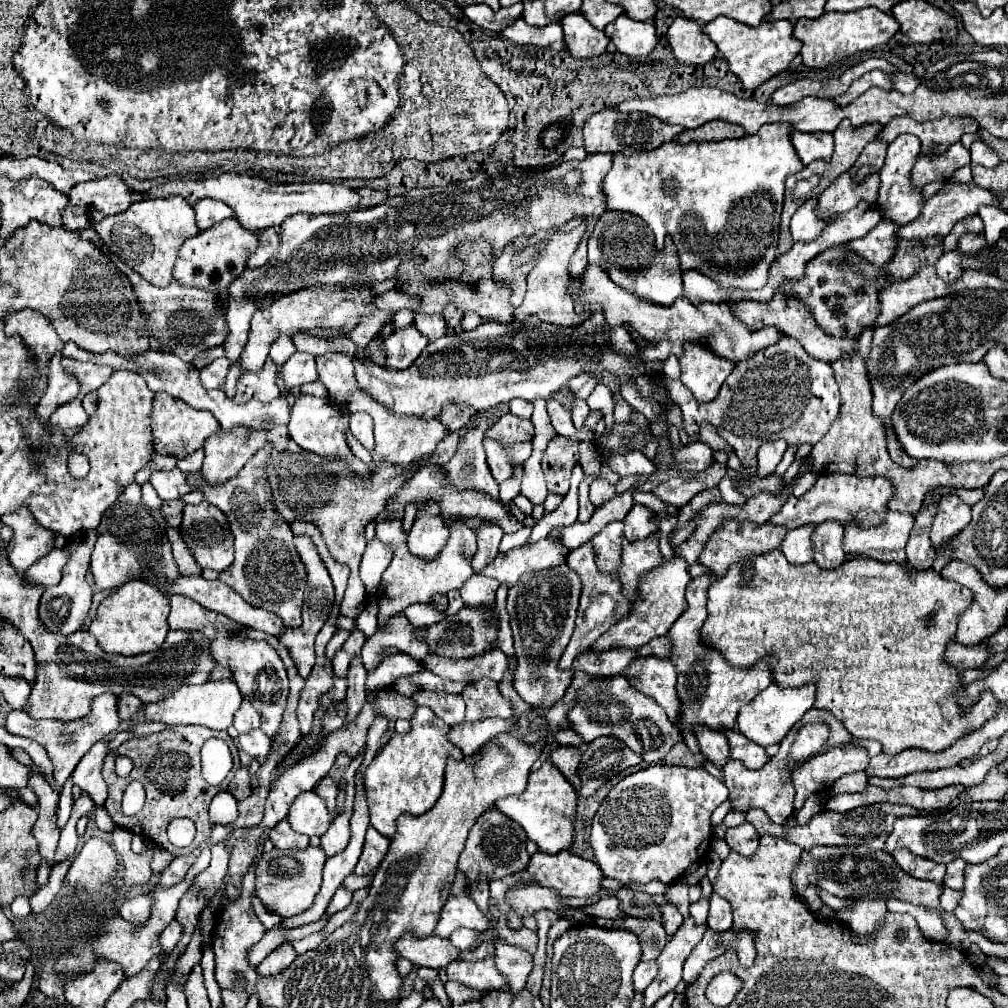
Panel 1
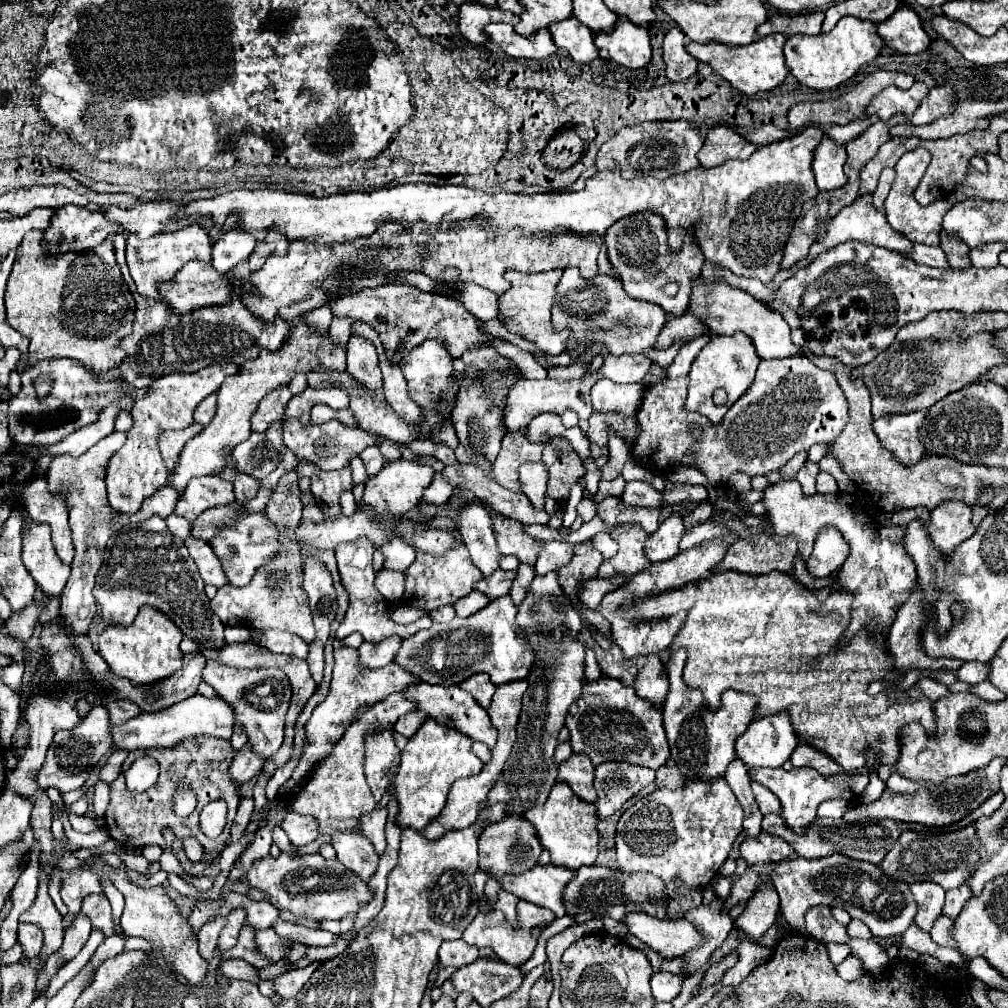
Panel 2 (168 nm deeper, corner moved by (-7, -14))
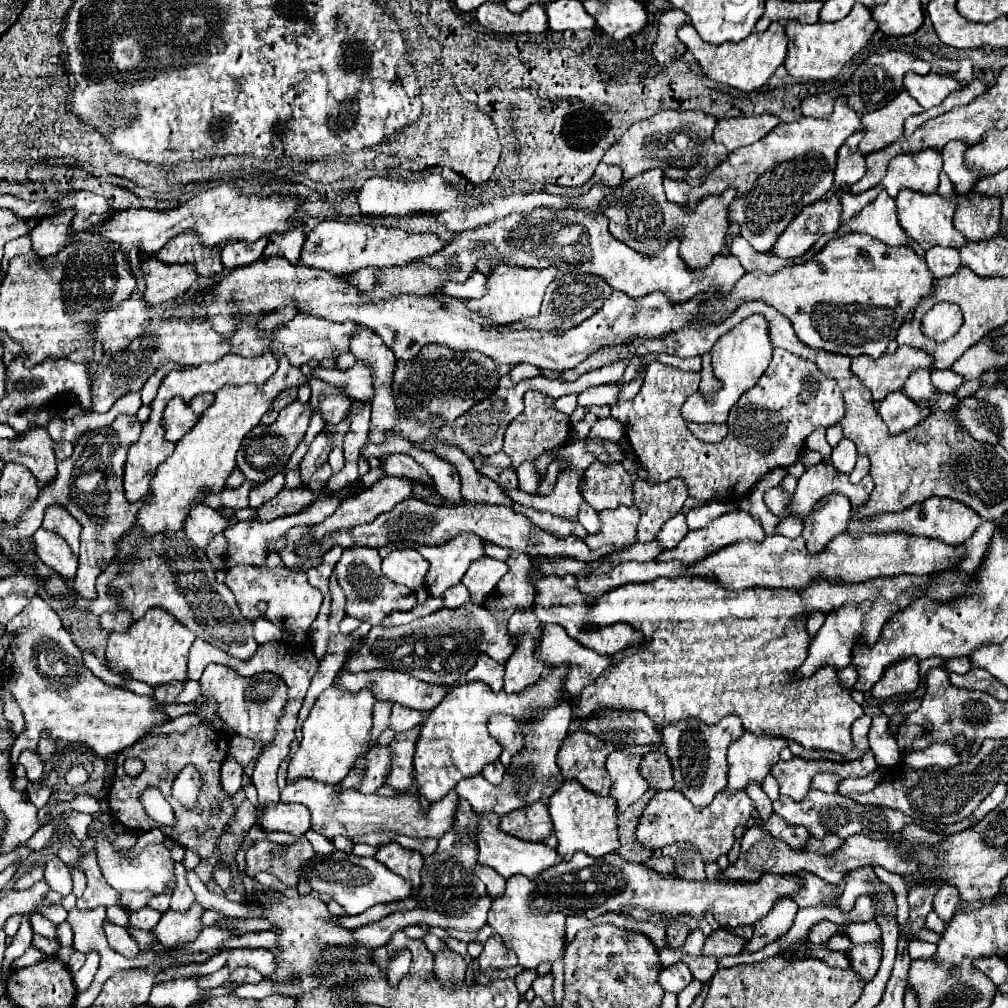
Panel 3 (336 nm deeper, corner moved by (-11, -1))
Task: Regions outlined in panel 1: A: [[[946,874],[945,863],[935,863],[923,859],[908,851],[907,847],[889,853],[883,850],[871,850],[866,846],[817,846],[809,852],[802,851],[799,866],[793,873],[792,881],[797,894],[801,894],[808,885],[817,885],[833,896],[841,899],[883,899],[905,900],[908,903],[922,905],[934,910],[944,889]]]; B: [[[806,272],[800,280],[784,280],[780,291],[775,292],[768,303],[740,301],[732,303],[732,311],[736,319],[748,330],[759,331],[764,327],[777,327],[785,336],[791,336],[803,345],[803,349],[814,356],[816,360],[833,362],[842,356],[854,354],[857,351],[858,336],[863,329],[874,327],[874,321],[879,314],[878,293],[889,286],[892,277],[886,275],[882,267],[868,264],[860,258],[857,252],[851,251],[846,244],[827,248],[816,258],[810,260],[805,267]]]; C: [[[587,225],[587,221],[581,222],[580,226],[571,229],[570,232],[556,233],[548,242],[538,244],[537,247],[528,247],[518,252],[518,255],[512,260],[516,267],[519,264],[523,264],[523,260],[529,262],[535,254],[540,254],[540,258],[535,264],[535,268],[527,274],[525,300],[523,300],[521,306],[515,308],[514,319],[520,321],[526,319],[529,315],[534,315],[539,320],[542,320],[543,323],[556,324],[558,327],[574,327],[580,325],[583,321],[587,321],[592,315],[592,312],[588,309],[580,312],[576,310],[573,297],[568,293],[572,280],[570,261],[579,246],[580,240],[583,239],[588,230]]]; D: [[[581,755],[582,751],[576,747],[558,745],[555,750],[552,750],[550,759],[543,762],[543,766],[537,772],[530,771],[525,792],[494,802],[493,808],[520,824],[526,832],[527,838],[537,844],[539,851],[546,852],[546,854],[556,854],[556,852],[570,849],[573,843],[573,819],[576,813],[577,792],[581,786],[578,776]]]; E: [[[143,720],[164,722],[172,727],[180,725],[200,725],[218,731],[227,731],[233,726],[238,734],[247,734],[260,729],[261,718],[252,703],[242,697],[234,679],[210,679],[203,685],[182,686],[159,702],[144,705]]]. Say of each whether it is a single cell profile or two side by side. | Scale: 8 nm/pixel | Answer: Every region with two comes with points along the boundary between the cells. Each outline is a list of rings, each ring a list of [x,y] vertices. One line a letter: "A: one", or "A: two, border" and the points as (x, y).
A: two, border (892, 853), (894, 861), (907, 873), (922, 879), (941, 881)
B: two, border (780, 290), (800, 298), (807, 305), (815, 321), (828, 334), (857, 337)
C: one
D: two, border (549, 759), (562, 775), (577, 791)
E: two, border (245, 698), (234, 713), (232, 725)

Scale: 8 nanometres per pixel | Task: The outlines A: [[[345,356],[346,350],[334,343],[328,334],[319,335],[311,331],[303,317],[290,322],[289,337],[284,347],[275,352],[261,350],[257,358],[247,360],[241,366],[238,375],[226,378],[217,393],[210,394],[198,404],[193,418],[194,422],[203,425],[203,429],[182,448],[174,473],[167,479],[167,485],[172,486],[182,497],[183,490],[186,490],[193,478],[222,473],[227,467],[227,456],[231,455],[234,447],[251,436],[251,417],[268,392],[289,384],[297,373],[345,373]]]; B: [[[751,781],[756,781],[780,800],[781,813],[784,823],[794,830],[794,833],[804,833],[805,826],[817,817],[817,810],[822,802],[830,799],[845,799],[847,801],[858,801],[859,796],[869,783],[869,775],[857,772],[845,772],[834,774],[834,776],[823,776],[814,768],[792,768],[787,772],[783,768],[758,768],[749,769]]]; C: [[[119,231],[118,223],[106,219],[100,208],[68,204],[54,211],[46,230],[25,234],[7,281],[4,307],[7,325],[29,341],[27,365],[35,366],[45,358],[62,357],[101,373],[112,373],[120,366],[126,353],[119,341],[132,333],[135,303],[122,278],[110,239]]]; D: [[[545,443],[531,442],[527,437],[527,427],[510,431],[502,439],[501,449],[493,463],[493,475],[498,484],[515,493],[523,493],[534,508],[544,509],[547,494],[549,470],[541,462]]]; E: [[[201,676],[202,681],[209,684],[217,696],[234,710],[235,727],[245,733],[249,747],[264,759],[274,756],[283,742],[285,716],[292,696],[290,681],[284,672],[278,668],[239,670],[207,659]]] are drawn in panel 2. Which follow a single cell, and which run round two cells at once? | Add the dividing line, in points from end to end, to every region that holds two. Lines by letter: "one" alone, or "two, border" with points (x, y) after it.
A: two, border (217, 393), (214, 414), (203, 426)
B: one
C: two, border (43, 231), (42, 248), (49, 254), (81, 251), (109, 238)
D: two, border (540, 461), (525, 462), (518, 469), (521, 492)
E: one

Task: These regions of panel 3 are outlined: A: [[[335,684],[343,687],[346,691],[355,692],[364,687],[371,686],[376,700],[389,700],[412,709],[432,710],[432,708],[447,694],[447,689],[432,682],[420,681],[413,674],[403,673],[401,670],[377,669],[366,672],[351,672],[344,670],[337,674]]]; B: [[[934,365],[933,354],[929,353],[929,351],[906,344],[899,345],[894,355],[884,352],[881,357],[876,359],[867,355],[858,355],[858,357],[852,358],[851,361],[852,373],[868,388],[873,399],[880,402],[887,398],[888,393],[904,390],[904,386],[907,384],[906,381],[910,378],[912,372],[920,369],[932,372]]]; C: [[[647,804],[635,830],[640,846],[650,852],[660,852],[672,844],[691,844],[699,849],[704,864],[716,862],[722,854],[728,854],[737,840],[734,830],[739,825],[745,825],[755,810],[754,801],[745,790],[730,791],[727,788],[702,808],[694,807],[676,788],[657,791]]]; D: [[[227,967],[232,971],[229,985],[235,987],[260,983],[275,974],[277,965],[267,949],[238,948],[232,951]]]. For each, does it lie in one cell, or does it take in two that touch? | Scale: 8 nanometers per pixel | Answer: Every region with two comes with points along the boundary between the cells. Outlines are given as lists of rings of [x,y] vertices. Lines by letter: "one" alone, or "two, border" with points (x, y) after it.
A: one
B: one
C: one
D: two, border (232, 971), (237, 966), (247, 965), (255, 968), (264, 977)

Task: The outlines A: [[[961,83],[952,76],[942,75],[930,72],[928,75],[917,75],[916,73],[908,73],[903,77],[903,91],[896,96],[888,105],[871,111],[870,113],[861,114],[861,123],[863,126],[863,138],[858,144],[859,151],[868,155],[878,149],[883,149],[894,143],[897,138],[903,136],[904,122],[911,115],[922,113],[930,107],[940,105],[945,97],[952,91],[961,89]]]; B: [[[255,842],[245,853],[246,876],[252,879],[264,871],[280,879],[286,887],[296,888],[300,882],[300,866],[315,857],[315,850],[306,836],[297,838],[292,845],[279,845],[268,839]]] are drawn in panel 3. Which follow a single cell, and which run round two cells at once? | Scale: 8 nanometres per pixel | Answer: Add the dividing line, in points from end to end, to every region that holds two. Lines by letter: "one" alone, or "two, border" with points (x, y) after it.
A: two, border (903, 90), (914, 98), (925, 109)
B: one

